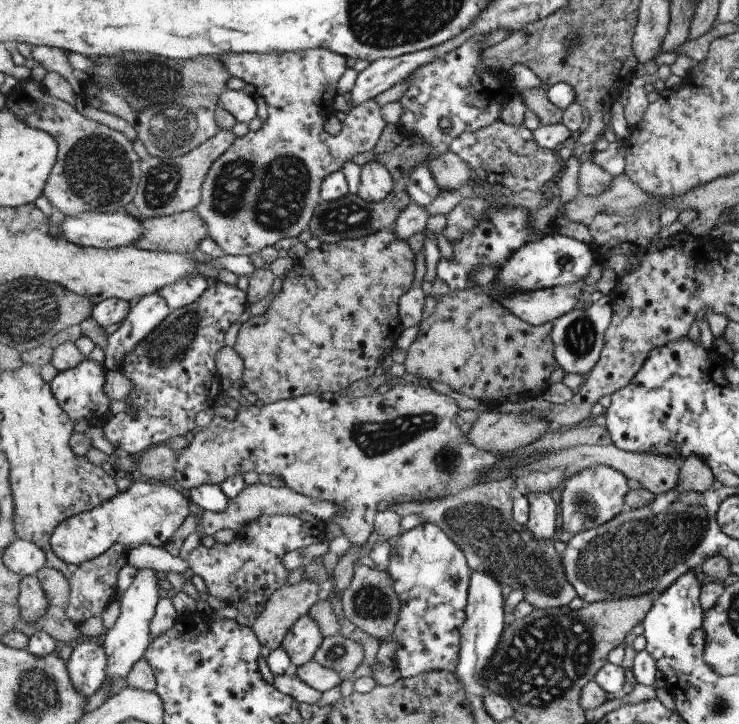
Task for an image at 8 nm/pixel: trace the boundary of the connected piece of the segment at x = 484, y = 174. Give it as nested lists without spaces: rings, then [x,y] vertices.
[[[502,118],[485,129],[460,134],[451,142],[450,149],[470,164],[477,181],[503,184],[514,192],[539,191],[554,183],[560,174],[559,156],[555,156],[553,150],[539,146],[534,131],[524,125],[509,124]]]

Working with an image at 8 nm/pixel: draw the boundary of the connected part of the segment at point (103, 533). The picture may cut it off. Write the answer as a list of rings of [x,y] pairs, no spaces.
[[[139,476],[131,477],[131,482],[126,491],[119,491],[110,501],[63,521],[54,530],[52,546],[59,558],[80,565],[106,553],[114,544],[121,543],[130,550],[143,544],[163,547],[171,540],[191,512],[189,500],[165,484],[149,484]]]

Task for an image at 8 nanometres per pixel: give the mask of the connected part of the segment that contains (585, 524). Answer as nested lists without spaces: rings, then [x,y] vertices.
[[[595,465],[580,469],[571,476],[562,489],[560,506],[562,508],[562,528],[574,535],[608,523],[618,517],[625,509],[625,496],[629,494],[628,478],[609,465]]]

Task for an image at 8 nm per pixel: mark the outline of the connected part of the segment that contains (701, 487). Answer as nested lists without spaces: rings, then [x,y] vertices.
[[[689,455],[679,464],[679,472],[675,481],[673,492],[695,491],[703,493],[713,484],[713,474],[710,468],[698,456]]]

